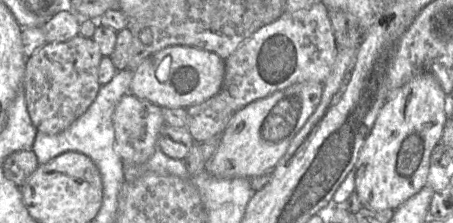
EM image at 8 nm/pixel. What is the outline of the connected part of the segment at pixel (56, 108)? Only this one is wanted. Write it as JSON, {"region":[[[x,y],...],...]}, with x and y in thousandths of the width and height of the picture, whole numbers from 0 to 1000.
{"region":[[[172,152],[146,188],[102,193],[60,260],[51,413],[64,520],[84,592],[135,596],[190,502],[223,390],[216,309],[225,256],[203,170]]]}

